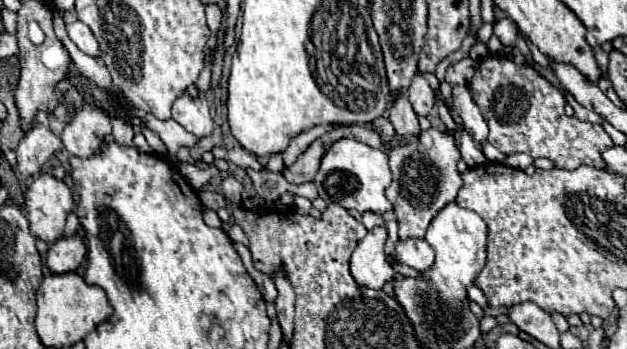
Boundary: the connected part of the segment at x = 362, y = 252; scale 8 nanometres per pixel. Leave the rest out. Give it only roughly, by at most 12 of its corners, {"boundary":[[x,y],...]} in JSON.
{"boundary":[[368,230],[350,256],[352,278],[380,290],[403,278],[386,262],[388,232]]}

